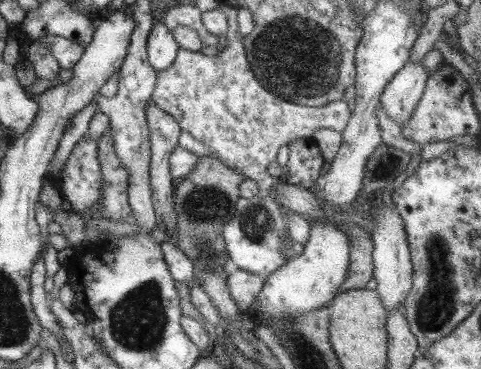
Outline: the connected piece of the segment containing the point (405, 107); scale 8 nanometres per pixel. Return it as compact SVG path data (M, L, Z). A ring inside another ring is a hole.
M408 62L384 88L381 105L390 118L394 118L400 129L404 129L406 120L421 101L428 81L428 70L422 62Z

